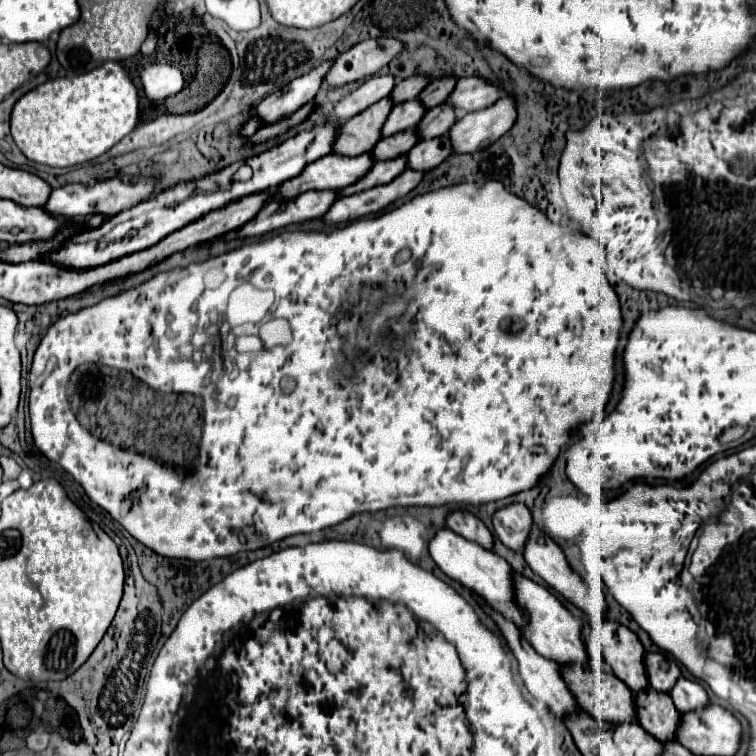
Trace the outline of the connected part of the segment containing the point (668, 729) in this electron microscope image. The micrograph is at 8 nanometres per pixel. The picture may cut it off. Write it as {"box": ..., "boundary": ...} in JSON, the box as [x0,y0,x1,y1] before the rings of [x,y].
{"box":[635,689,681,743],"boundary":[[[647,689],[637,693],[635,705],[637,721],[641,727],[645,727],[645,731],[649,731],[649,735],[663,743],[675,739],[677,723],[681,723],[681,713],[673,707],[673,701],[667,693],[655,693],[653,689]]]}

